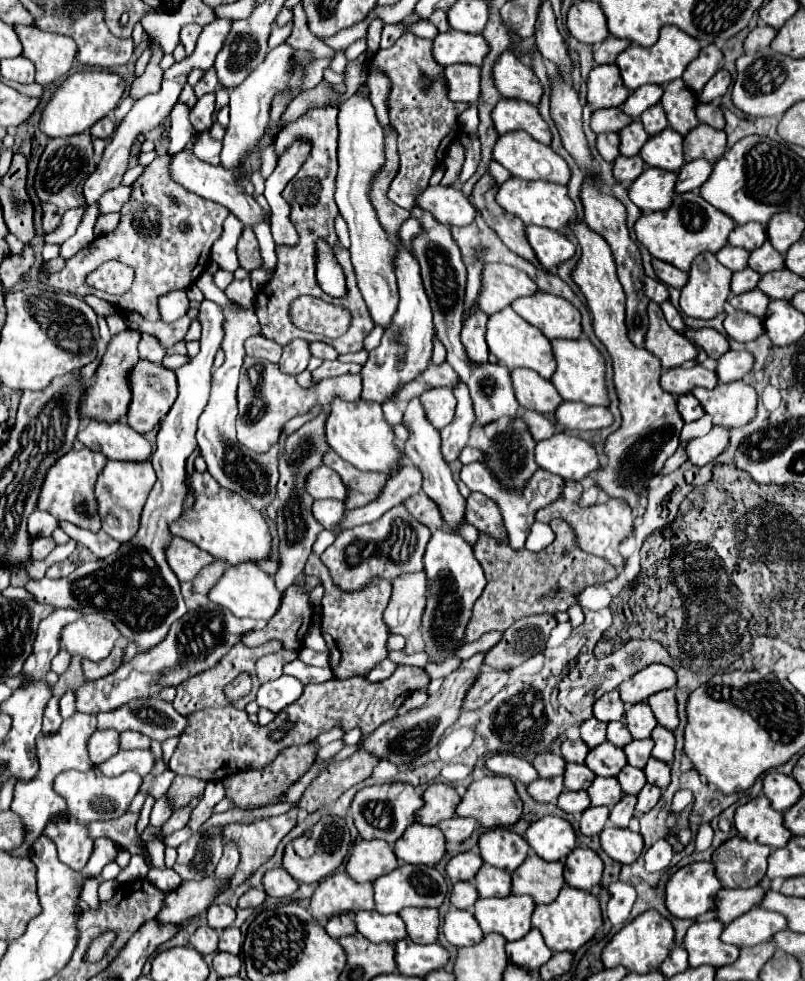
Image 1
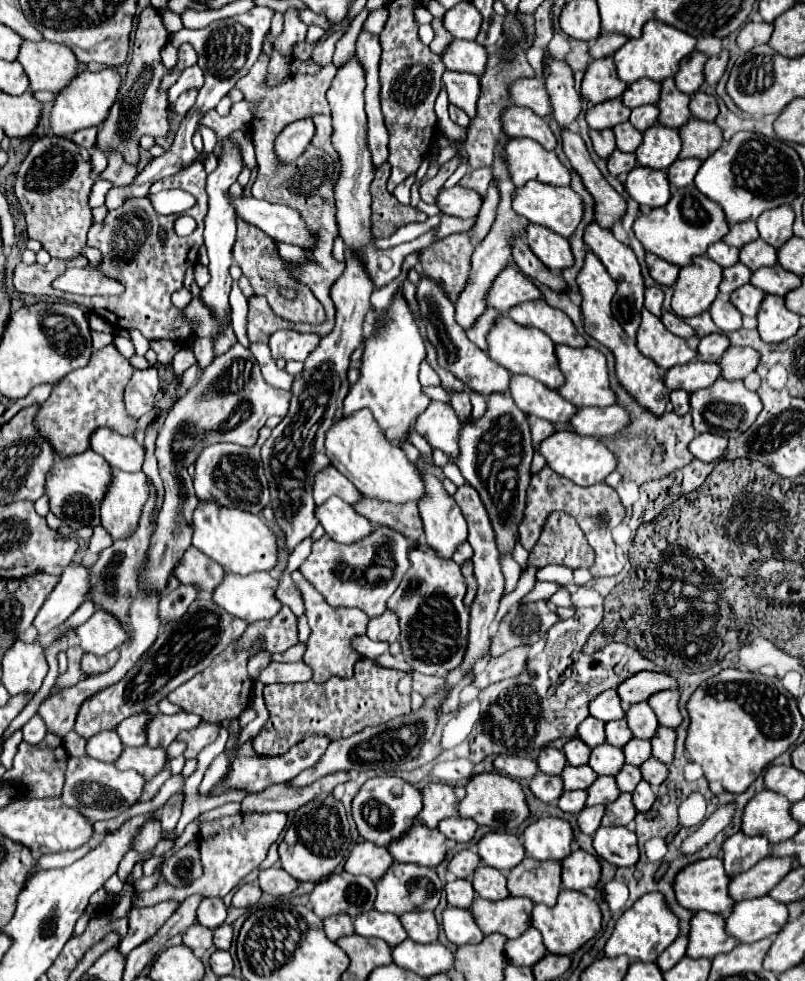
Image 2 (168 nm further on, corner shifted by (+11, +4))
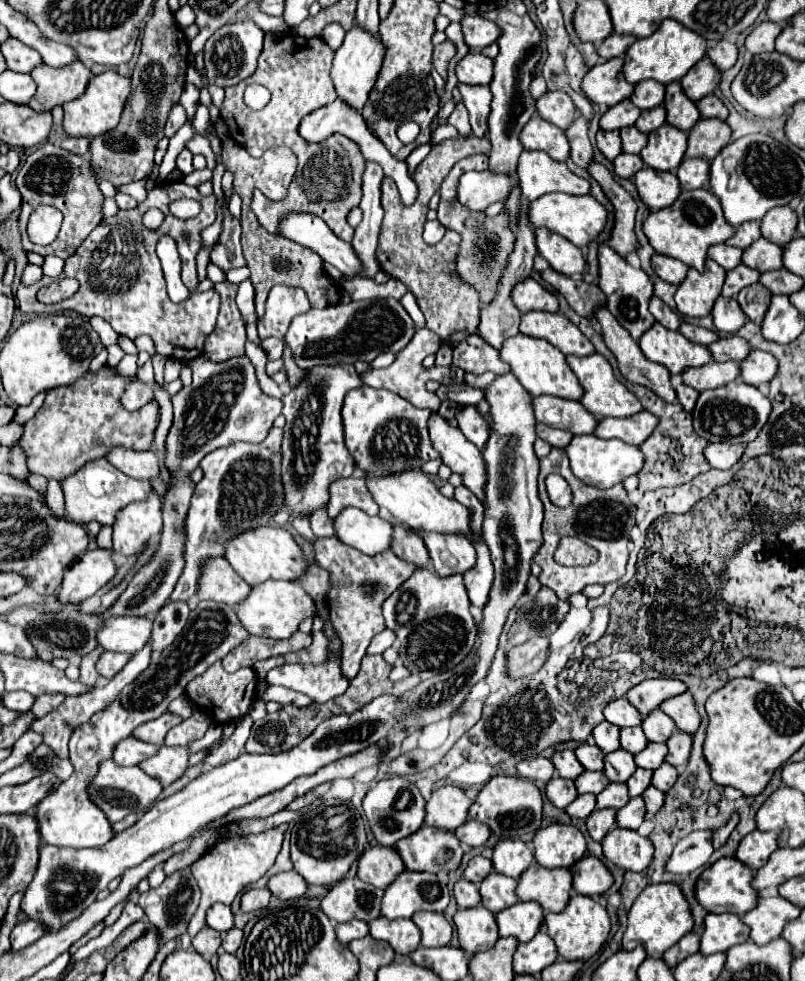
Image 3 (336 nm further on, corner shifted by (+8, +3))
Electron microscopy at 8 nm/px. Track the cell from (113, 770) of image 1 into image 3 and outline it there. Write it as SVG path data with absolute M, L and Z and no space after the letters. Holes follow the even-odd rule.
M161 745L161 749L153 757L147 757L139 763L139 769L143 769L147 775L155 777L163 787L167 787L185 773L187 759L189 751L185 747Z

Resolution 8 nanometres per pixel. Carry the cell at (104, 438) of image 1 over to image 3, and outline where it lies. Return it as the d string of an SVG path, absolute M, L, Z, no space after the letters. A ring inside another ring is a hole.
M113 447L107 453L107 461L125 475L143 481L151 481L153 477L159 475L161 469L161 459L153 451L133 451L123 447Z

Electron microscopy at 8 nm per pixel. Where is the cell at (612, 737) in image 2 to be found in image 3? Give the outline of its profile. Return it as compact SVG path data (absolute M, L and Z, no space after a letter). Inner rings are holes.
M623 727L621 729L621 747L629 753L639 753L641 749L645 749L647 739L641 731L641 727Z

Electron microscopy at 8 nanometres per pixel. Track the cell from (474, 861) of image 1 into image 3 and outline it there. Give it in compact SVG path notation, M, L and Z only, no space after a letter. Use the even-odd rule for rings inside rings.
M477 855L477 857L473 857L469 863L467 863L467 867L465 867L465 871L463 871L463 877L467 879L467 881L473 881L473 883L481 883L489 873L491 873L491 861L489 859L485 859L485 857L481 857L481 855Z

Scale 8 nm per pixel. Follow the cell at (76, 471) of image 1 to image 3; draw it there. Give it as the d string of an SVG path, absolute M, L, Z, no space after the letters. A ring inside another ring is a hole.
M105 457L89 461L77 473L69 475L61 481L61 489L65 495L65 511L67 519L79 525L87 525L89 521L97 521L101 525L113 525L115 513L133 501L141 501L147 497L151 483L137 481L123 475L117 467L113 467Z

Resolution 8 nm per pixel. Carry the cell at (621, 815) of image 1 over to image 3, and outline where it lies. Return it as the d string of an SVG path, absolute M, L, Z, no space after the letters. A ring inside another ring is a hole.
M631 797L629 803L617 809L617 827L637 829L645 819L645 805L641 797Z

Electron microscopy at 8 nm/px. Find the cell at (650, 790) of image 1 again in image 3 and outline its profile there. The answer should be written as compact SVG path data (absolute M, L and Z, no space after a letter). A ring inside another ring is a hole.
M649 785L649 787L645 789L645 793L643 793L643 799L645 799L647 813L653 815L653 813L657 813L659 807L663 805L663 801L665 801L665 793L659 791L659 789L655 789L653 785Z

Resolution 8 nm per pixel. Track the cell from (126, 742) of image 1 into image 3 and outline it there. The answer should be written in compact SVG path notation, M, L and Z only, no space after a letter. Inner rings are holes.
M163 713L161 717L153 719L153 721L147 721L145 725L139 725L135 731L133 731L133 737L139 739L139 741L145 741L145 743L153 743L153 745L163 745L163 739L167 735L167 731L175 725L179 725L181 717L173 715L173 713Z

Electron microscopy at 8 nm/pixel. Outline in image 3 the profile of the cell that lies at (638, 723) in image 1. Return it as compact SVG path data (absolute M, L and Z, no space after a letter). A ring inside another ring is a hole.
M655 709L655 711L651 711L649 715L643 717L641 729L643 729L647 741L659 741L659 743L663 743L663 741L667 741L671 731L675 729L675 723L661 709Z

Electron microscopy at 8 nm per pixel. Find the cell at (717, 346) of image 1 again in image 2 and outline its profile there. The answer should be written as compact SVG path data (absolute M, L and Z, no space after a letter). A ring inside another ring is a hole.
M708 334L700 338L698 356L704 362L718 362L728 348L730 348L730 340L726 338L726 334Z

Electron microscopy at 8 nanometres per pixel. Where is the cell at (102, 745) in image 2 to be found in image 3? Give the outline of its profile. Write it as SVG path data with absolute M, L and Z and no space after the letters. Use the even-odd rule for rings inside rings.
M127 737L115 745L113 761L117 765L137 765L139 761L151 757L157 749L159 749L157 745L149 745L149 743L135 739L135 737Z

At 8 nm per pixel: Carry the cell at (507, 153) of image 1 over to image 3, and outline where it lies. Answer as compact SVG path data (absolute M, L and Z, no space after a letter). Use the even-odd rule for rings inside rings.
M523 151L519 157L519 185L523 195L533 201L543 193L569 193L569 195L585 195L589 193L589 183L577 177L567 169L565 163L553 161L543 151Z

